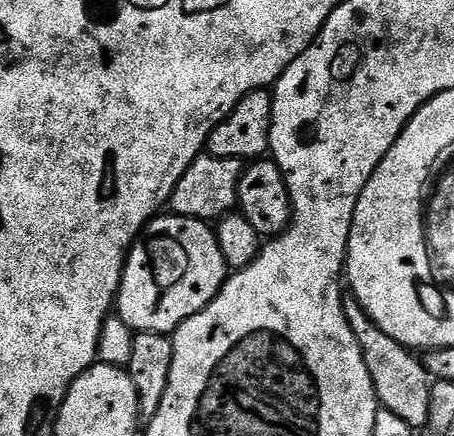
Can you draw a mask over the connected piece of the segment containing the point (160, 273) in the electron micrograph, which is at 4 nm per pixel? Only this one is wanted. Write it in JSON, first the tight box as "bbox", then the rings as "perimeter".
{"bbox":[116,212,228,335],"perimeter":[[[173,212],[154,218],[139,234],[130,254],[126,257],[126,267],[122,273],[122,283],[118,289],[116,312],[135,332],[151,330],[157,334],[173,335],[184,320],[196,316],[222,291],[228,277],[228,267],[224,252],[220,252],[217,233],[207,223],[198,218],[181,218]]]}

